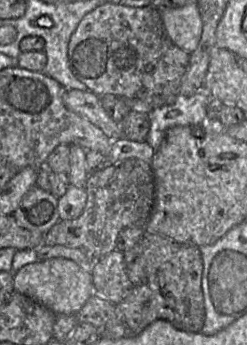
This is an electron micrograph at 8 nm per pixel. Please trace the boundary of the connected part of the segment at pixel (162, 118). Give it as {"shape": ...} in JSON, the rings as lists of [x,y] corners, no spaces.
{"shape":[[[199,91],[191,96],[178,96],[171,104],[153,108],[148,113],[150,130],[146,142],[157,150],[168,129],[175,126],[196,127],[205,122],[211,100],[207,92]]]}

